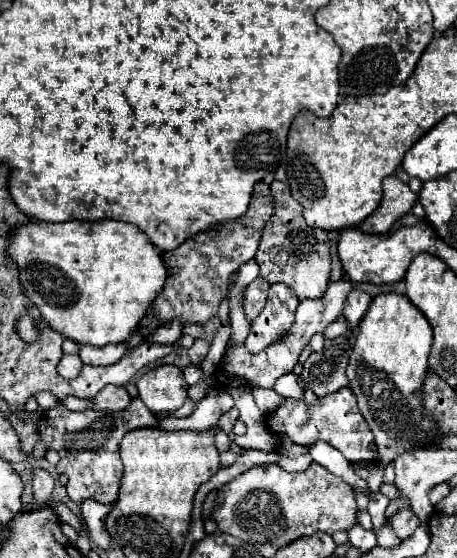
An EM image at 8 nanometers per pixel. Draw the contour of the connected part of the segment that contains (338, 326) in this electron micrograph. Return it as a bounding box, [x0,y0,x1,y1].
[323,318,349,340]

